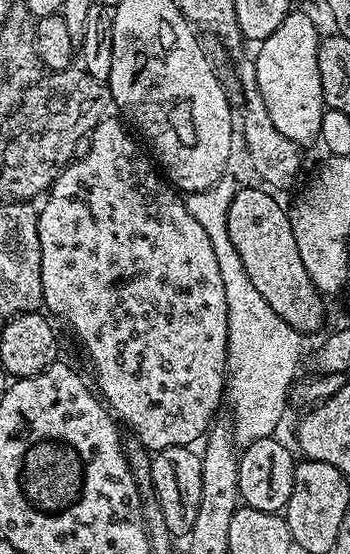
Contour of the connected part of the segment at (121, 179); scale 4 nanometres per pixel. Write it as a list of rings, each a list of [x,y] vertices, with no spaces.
[[[107,116],[100,124],[96,124],[96,128],[91,132],[91,148],[87,154],[75,157],[69,166],[62,169],[62,173],[45,195],[46,203],[43,206],[41,204],[38,210],[40,275],[43,281],[42,301],[45,309],[59,314],[70,325],[71,332],[82,341],[82,346],[94,365],[94,374],[98,377],[97,393],[104,399],[115,419],[125,429],[126,426],[130,429],[129,433],[133,437],[147,450],[157,452],[173,446],[193,447],[194,441],[198,437],[199,441],[215,421],[214,413],[218,410],[218,404],[221,401],[223,403],[228,377],[228,304],[224,300],[224,280],[220,280],[220,268],[216,264],[216,252],[212,252],[212,244],[208,241],[208,232],[204,232],[196,216],[188,212],[183,195],[166,181],[149,157],[146,159],[142,155],[143,147],[138,147],[133,137],[135,138],[135,135],[117,117]]]

